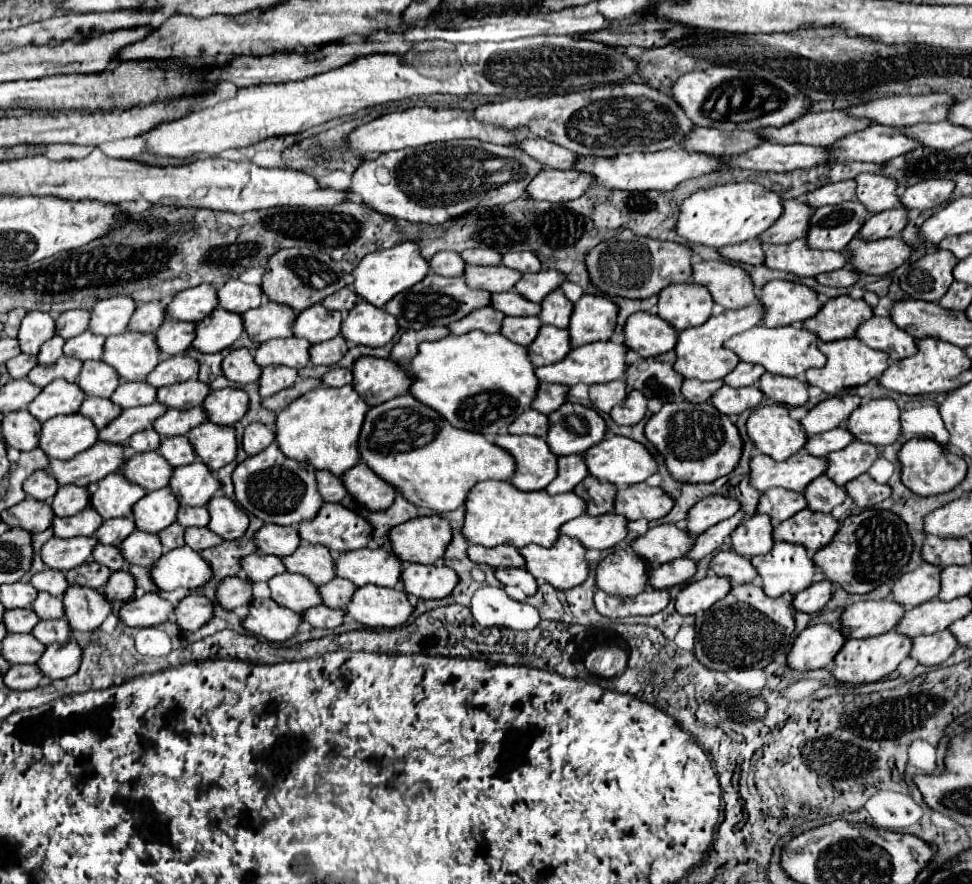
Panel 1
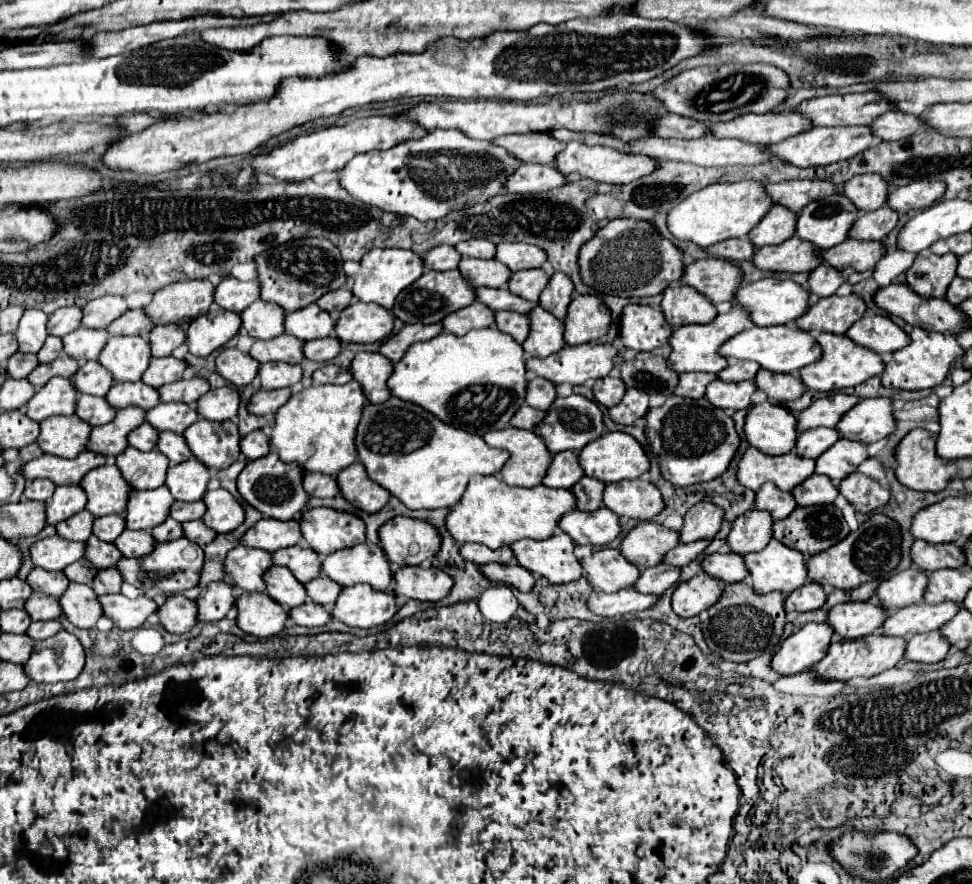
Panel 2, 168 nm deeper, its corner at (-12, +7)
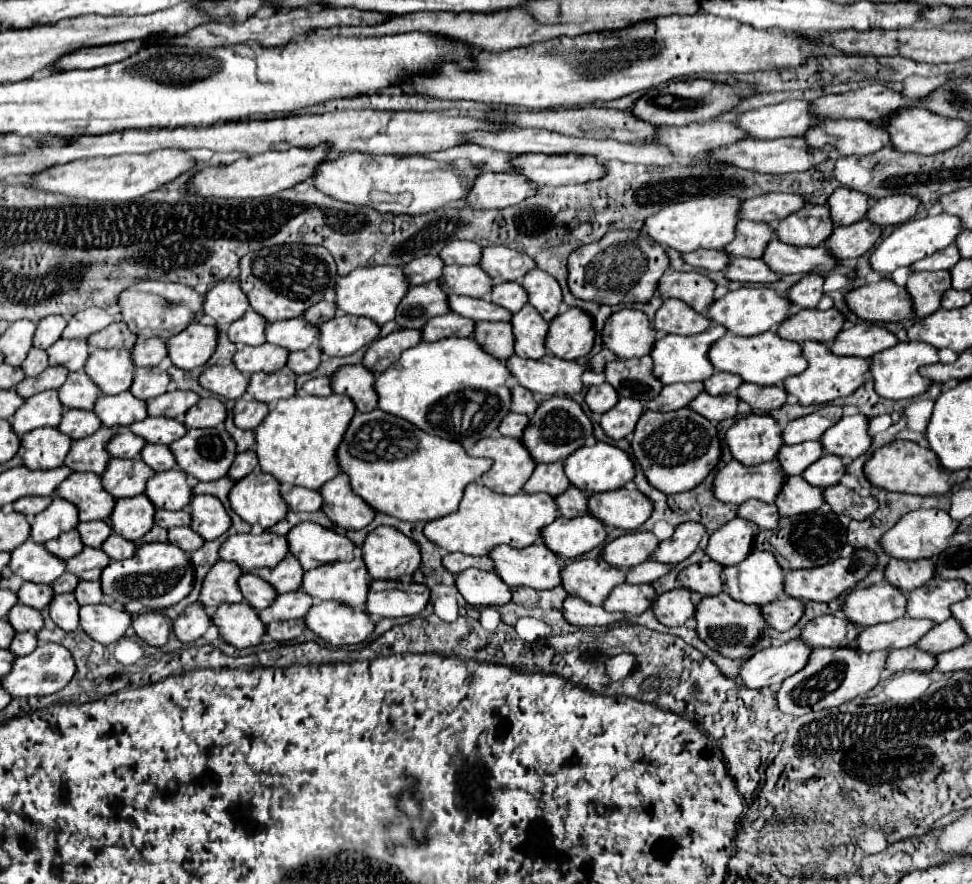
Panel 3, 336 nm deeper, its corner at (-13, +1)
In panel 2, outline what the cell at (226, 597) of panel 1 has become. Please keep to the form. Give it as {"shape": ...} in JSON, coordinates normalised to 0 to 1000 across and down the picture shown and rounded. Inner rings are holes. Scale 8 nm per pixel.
{"shape":[[[221,657],[215,660],[203,675],[203,689],[205,689],[205,702],[225,702],[229,700],[236,689],[242,684],[242,664],[238,664],[234,657]]]}

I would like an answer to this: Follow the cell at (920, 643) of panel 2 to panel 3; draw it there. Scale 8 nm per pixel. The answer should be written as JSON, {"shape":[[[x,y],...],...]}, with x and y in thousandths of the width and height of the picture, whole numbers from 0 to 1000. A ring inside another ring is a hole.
{"shape":[[[920,734],[914,739],[912,745],[912,757],[924,761],[924,759],[959,759],[961,752],[961,741],[949,739],[947,734]]]}

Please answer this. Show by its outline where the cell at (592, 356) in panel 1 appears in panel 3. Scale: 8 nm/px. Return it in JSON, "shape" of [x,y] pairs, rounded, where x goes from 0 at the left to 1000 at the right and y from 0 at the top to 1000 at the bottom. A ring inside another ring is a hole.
{"shape":[[[527,402],[521,406],[521,415],[537,438],[558,447],[595,445],[599,440],[597,424],[605,417],[603,411],[597,413],[591,408],[578,408],[568,402],[560,402],[556,406],[537,406]]]}

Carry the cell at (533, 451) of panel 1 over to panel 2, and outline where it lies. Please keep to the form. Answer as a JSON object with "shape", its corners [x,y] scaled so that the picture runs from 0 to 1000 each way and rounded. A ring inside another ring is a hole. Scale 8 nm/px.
{"shape":[[[520,483],[515,488],[503,488],[503,492],[497,492],[497,497],[505,506],[515,506],[526,512],[526,519],[515,531],[522,549],[552,551],[559,546],[569,515],[550,488]]]}

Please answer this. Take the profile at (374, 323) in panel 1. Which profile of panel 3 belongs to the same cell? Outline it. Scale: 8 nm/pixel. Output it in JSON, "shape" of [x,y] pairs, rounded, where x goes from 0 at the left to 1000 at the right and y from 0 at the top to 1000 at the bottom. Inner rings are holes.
{"shape":[[[348,354],[344,361],[327,368],[327,393],[335,404],[356,404],[374,390],[381,390],[391,370],[377,359],[356,359]]]}

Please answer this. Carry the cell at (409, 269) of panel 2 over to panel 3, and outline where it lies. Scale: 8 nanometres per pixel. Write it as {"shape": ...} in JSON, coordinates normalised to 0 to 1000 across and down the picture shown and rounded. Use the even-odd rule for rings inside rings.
{"shape":[[[383,300],[383,302],[368,302],[360,307],[356,313],[346,316],[346,347],[356,356],[364,359],[379,359],[387,368],[395,368],[405,361],[407,347],[412,338],[420,329],[420,318],[414,313],[412,302],[401,300]]]}

